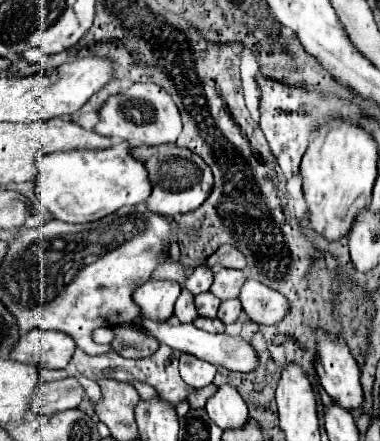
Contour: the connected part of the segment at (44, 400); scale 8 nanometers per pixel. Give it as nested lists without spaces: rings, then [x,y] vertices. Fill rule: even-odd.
[[[65,378],[57,382],[39,382],[35,386],[33,400],[29,404],[29,414],[49,416],[69,408],[77,408],[83,400],[83,386],[75,378]]]

